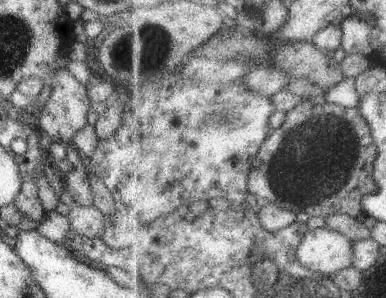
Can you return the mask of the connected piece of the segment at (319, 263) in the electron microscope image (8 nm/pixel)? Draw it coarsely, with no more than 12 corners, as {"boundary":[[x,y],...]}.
{"boundary":[[330,226],[298,250],[329,277],[355,266],[355,241]]}

